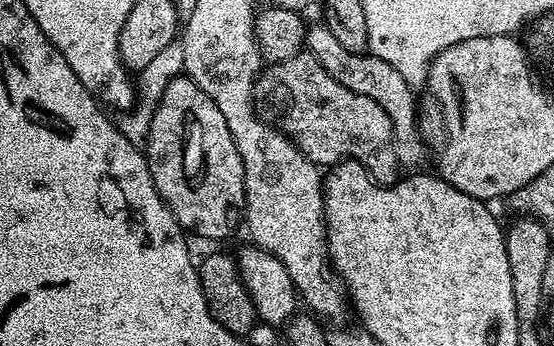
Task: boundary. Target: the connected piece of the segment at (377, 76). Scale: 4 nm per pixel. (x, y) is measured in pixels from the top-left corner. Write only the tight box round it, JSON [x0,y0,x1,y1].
[304,24,428,168]

